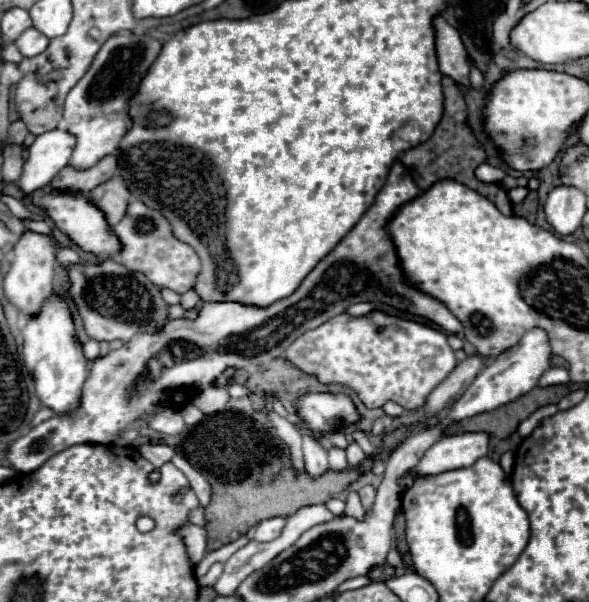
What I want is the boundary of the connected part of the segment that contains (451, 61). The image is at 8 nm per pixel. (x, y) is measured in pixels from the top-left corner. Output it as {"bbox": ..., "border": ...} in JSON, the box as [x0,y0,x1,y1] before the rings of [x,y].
{"bbox":[433,16,469,86],"border":[[[443,16],[433,18],[433,28],[439,70],[445,76],[453,78],[457,84],[469,86],[469,58],[465,46],[461,44],[459,32],[453,26],[449,26],[449,22]]]}

